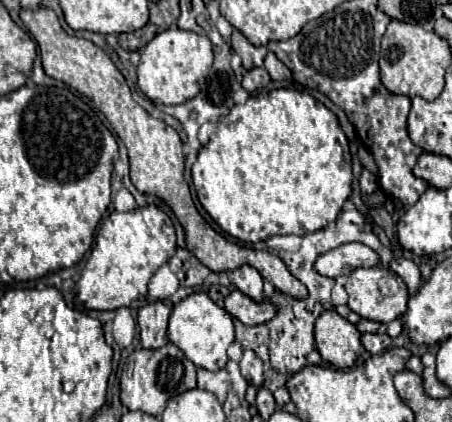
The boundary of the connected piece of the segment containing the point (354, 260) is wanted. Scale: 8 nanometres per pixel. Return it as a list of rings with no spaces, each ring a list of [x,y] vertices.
[[[351,242],[321,254],[315,262],[315,270],[321,276],[347,278],[355,268],[377,266],[377,264],[379,264],[379,256],[375,250],[371,250],[361,242]]]

